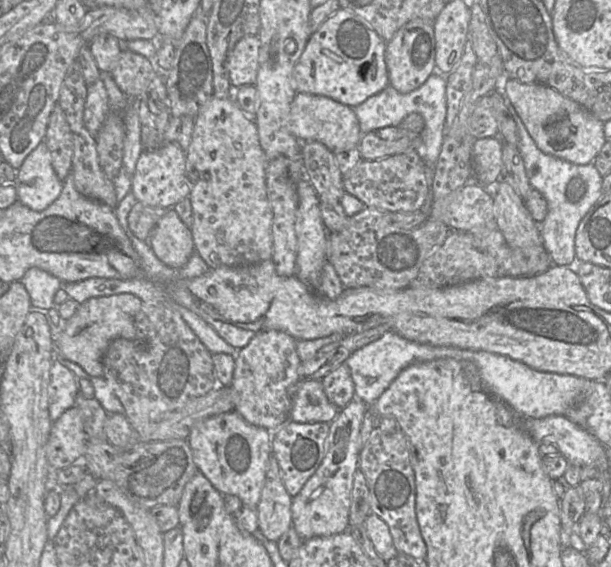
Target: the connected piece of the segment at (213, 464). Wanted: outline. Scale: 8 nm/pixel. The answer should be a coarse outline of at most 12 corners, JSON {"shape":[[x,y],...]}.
{"shape":[[232,410],[197,422],[187,443],[222,495],[256,508],[272,432]]}

